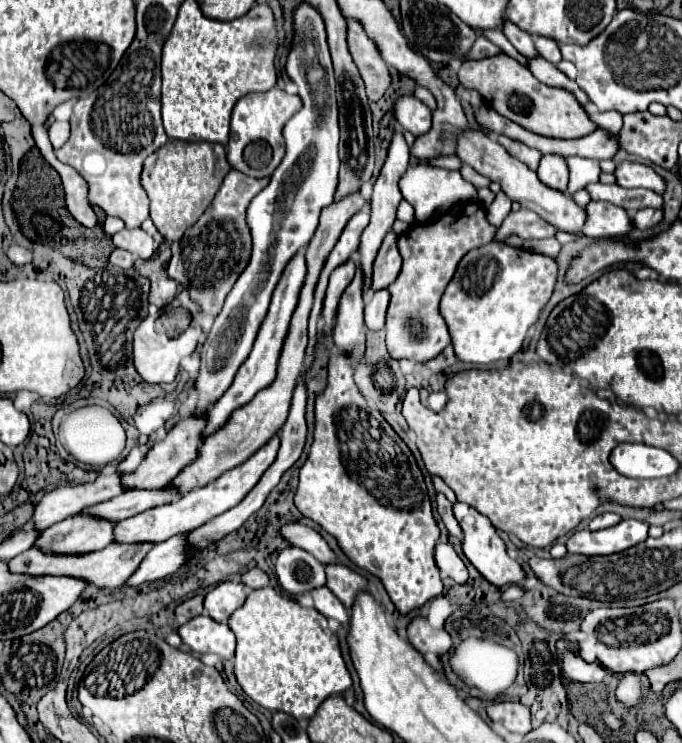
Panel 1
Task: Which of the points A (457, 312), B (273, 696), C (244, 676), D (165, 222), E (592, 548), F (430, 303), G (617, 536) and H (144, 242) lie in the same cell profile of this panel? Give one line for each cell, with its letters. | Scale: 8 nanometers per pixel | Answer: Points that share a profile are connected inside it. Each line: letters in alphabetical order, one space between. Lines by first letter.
A
B C
D
E G
F
H

